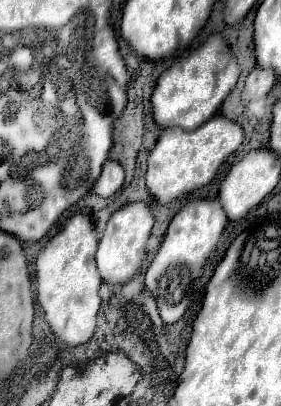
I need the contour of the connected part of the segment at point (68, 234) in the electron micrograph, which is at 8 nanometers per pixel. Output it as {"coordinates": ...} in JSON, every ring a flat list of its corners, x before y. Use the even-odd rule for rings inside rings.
{"coordinates":[[86,213,72,215,62,231,54,235,40,251,36,261,36,293,44,309,50,329,68,345,86,343,96,327,96,313,100,307,98,289,102,285,100,273,94,263,98,233]]}

